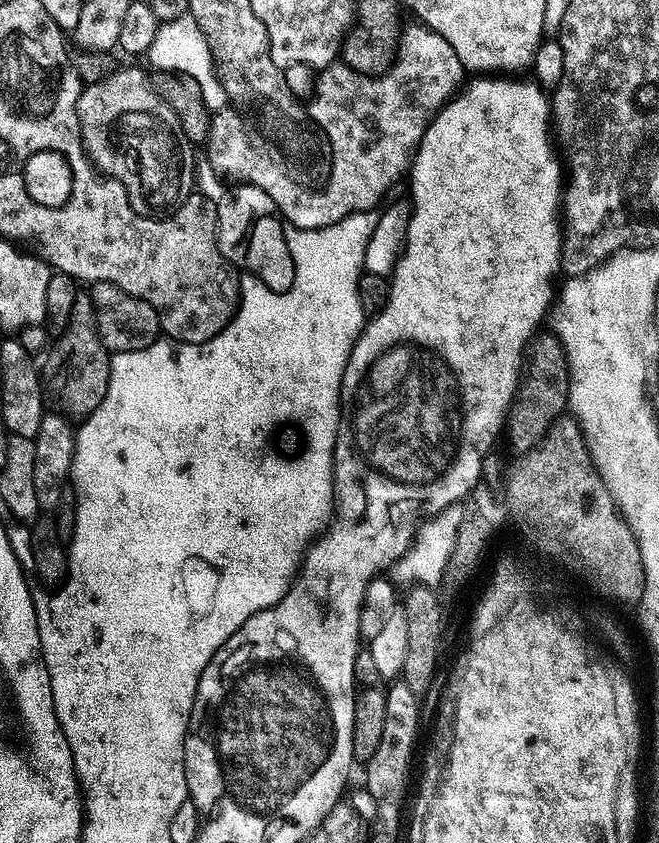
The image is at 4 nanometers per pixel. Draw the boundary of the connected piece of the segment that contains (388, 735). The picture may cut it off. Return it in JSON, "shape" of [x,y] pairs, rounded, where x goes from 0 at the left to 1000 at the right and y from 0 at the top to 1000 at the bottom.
{"shape":[[[595,809],[587,813],[586,820],[583,821],[583,832],[586,833],[586,861],[580,861],[580,880],[574,880],[574,890],[568,890],[568,899],[561,899],[555,904],[555,911],[558,917],[554,918],[552,925],[555,929],[555,937],[564,943],[566,949],[572,951],[581,951],[581,949],[607,949],[613,944],[613,938],[619,935],[619,915],[625,911],[625,891],[634,887],[634,880],[631,885],[631,872],[637,868],[637,834],[639,832],[631,827],[630,823],[622,819],[622,814],[616,814],[610,809]]]}

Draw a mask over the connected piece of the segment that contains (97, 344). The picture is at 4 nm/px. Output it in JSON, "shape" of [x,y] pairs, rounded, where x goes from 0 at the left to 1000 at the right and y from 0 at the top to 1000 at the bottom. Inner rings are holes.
{"shape":[[[117,345],[105,384],[90,401],[91,405],[86,408],[83,405],[71,419],[73,428],[64,432],[64,454],[71,469],[85,473],[86,485],[96,486],[109,496],[135,493],[155,477],[155,472],[161,472],[170,428],[164,412],[146,390],[143,358],[132,345]]]}

